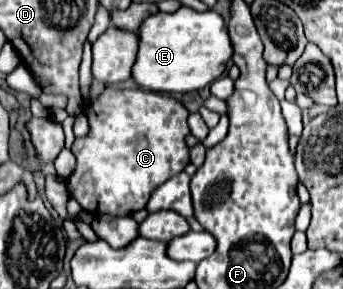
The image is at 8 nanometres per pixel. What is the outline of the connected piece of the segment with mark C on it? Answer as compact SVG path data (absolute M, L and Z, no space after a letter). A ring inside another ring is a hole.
M105 88L97 98L89 100L83 106L83 112L89 120L89 134L75 138L71 152L77 158L73 174L67 178L67 192L79 206L91 214L113 214L113 216L131 216L133 212L147 206L151 192L167 182L171 176L183 172L189 164L189 146L185 138L191 134L187 126L187 108L171 98L169 94L149 92L141 88L133 90L113 90Z

